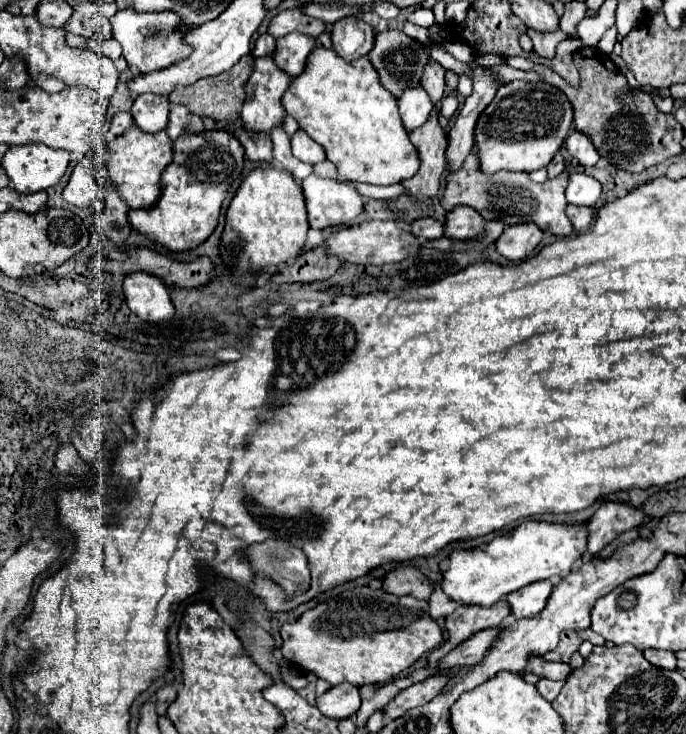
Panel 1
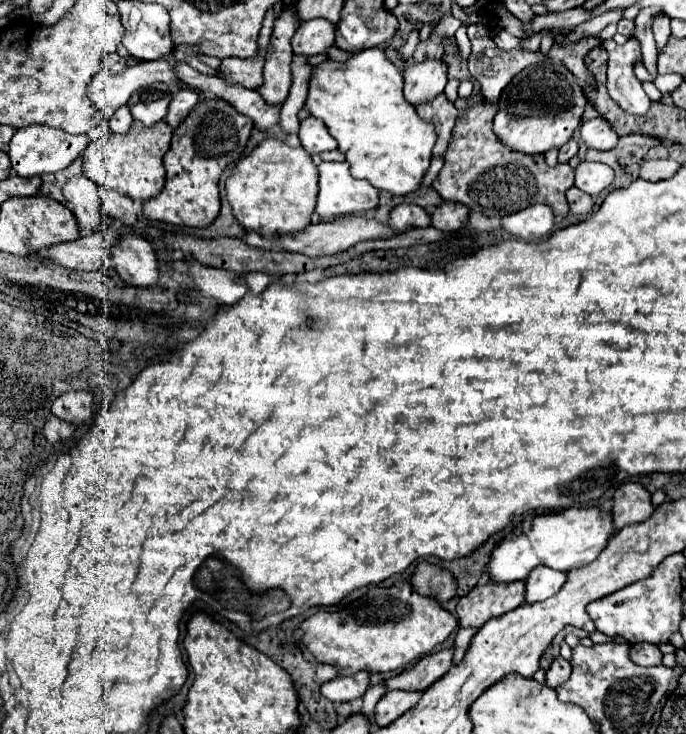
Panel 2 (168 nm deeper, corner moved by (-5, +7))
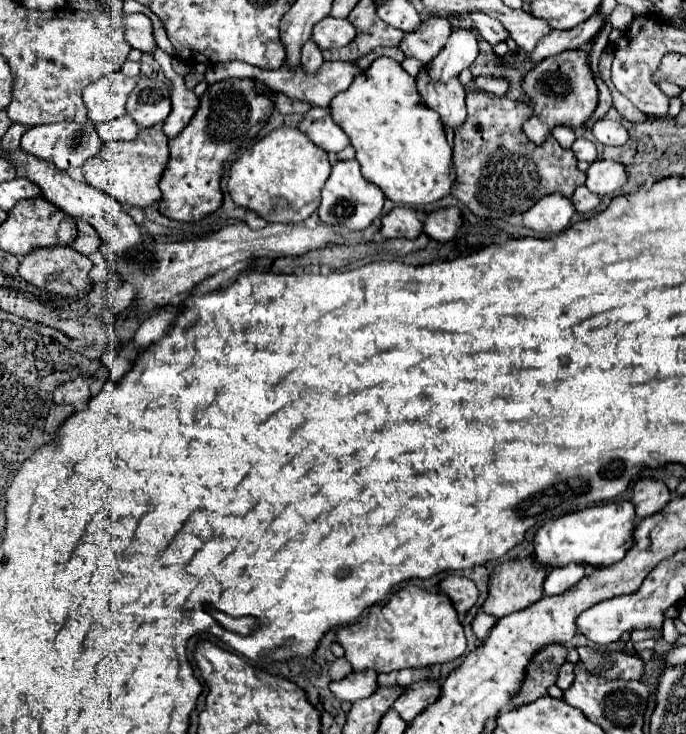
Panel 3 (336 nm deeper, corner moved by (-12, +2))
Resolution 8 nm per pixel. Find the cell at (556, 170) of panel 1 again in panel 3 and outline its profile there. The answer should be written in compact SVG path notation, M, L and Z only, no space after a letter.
M578 137L578 139L574 141L572 153L574 153L574 157L576 157L578 161L588 161L588 163L596 161L596 147L594 147L592 141L588 141L588 139L584 139L584 137Z

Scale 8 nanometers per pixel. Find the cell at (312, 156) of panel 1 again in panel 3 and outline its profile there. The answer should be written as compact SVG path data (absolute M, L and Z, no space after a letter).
M324 117L320 121L314 121L308 131L306 131L308 139L318 145L318 147L324 147L326 153L338 153L342 149L346 149L350 145L346 133L330 119L330 117Z

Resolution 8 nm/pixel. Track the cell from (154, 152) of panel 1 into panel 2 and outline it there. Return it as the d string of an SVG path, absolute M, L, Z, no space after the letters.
M163 120L153 126L141 126L139 122L133 122L127 134L109 132L91 142L83 152L83 174L103 188L117 190L133 200L145 202L157 196L163 188L163 156L169 150L171 132L173 130Z

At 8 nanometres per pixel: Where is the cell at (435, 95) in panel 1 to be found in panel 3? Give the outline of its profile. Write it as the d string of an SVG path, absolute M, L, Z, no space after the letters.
M428 19L424 21L424 27L416 31L416 35L404 35L400 49L406 57L420 59L424 65L428 65L438 55L440 47L444 47L450 33L448 19Z

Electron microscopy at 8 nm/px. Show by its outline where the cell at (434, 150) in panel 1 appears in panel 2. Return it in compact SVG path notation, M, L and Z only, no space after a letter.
M439 94L437 98L433 98L433 102L425 102L425 104L415 106L415 108L423 120L435 124L437 142L435 142L433 154L445 154L449 138L451 138L451 130L453 130L455 120L457 120L455 102L447 100L445 94Z

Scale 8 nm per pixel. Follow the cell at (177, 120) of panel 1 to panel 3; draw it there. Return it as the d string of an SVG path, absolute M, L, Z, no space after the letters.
M156 49L154 51L154 59L160 63L160 67L162 67L162 71L166 73L166 77L172 81L172 85L174 85L174 89L172 89L172 113L168 115L168 119L164 121L164 133L172 139L172 137L176 137L188 123L190 123L190 119L194 117L194 113L196 113L196 109L198 109L198 97L194 95L194 91L192 89L188 89L186 85L184 85L184 79L178 75L178 73L174 73L174 69L172 69L172 65L170 65L170 61L172 61L172 57L168 55L168 53L164 53L162 49Z

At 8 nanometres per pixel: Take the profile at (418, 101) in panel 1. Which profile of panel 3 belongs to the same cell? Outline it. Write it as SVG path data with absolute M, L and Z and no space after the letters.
M458 29L450 35L448 43L432 59L432 63L426 67L426 71L432 81L446 83L446 81L458 77L466 67L470 67L476 57L478 57L476 37L466 29Z

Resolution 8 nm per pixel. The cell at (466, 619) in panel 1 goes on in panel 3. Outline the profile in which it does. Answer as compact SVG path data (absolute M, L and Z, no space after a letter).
M520 559L520 561L506 561L494 567L488 583L488 597L482 605L482 611L488 615L494 615L496 619L510 615L514 611L522 611L530 605L534 605L542 597L542 583L544 583L546 571L542 565L536 565L532 559Z

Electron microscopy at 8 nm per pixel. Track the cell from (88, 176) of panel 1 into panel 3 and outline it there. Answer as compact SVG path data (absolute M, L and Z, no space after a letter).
M76 219L76 225L78 225L78 237L76 241L72 243L76 251L80 251L82 255L90 255L92 251L96 251L100 247L100 235L98 231L86 223L84 219Z

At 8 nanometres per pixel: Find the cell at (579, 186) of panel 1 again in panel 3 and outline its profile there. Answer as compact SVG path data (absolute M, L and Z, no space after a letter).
M594 161L590 169L586 171L586 187L604 197L604 195L614 195L622 189L626 183L626 169L618 161Z

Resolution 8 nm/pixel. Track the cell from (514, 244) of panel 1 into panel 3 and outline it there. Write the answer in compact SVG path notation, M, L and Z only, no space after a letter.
M548 195L540 199L536 207L528 209L522 215L522 221L526 229L532 229L542 237L550 237L562 233L568 227L572 215L574 207L570 199L564 199L562 195Z

